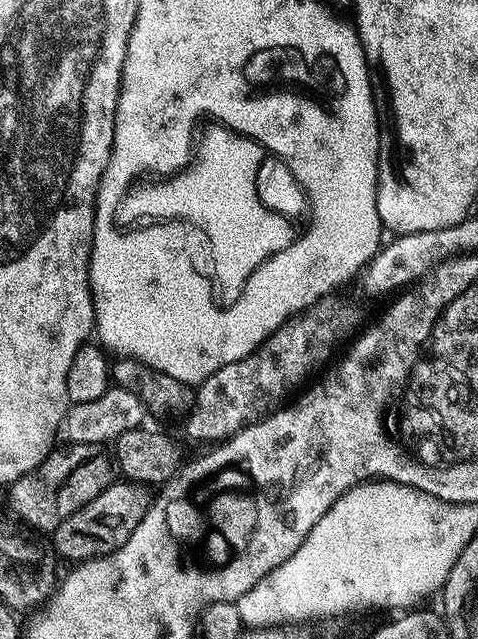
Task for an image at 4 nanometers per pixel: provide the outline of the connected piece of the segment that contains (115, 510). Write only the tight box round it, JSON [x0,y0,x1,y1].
[55,479,151,563]

